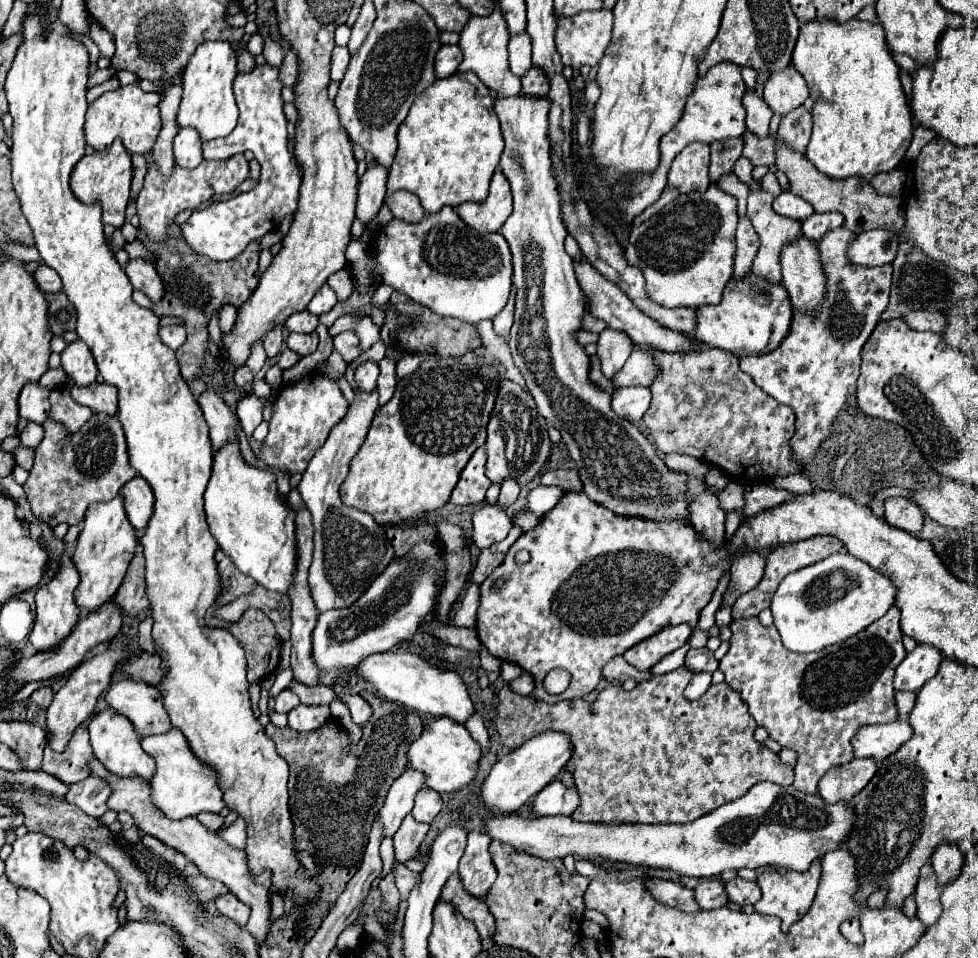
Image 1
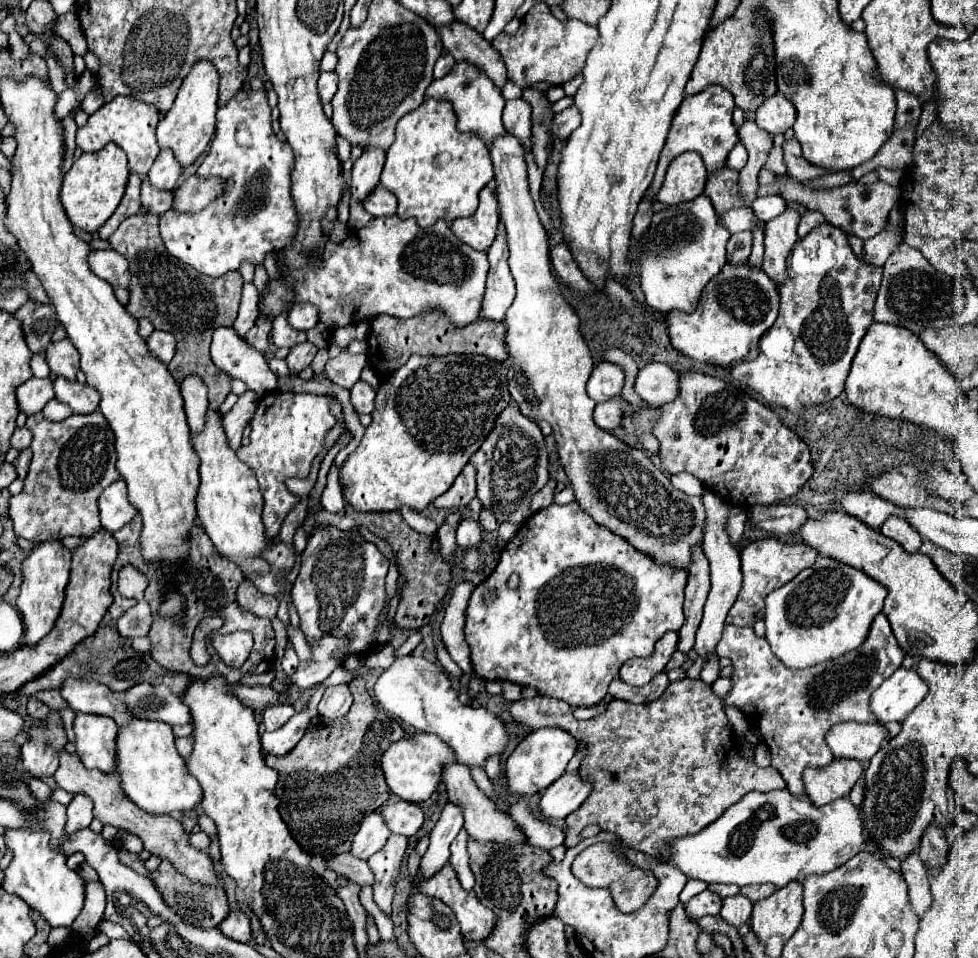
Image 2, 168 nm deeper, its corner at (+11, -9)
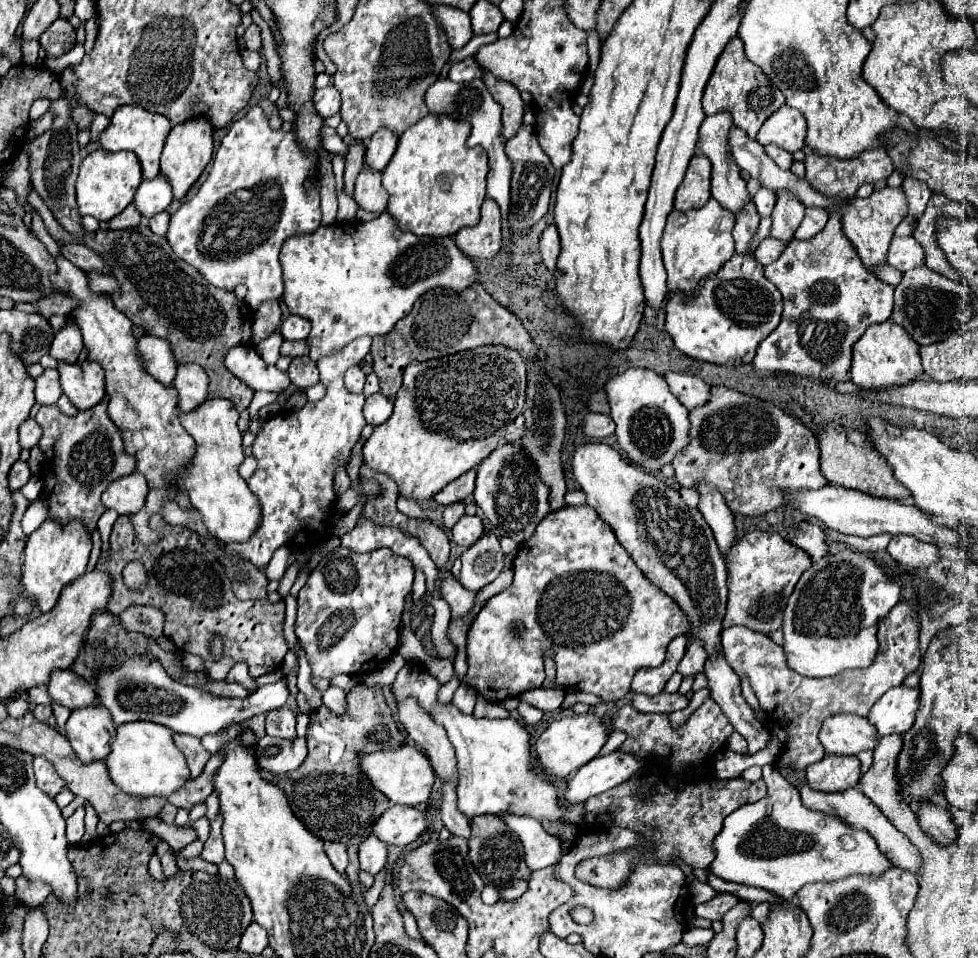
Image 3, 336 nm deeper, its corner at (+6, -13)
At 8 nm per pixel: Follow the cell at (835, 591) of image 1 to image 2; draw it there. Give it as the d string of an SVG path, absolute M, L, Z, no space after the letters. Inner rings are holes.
M820 556L820 560L802 570L794 580L784 584L782 588L770 592L766 596L766 610L764 610L764 622L766 622L766 640L770 642L772 652L790 668L808 668L824 660L838 658L854 648L858 648L870 630L870 624L874 616L882 610L884 598L888 590L872 580L870 576L854 570L852 566L840 564L828 556Z

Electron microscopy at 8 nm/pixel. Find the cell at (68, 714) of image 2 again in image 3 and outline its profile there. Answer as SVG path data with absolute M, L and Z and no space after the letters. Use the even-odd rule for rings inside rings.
M51 704L51 708L53 708L53 714L55 714L55 718L57 718L57 730L63 732L63 730L65 730L65 722L67 722L71 710L67 710L67 708L59 706L59 704Z

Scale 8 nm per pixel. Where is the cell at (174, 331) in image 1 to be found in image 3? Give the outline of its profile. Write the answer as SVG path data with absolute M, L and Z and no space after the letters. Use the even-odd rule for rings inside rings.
M143 336L137 344L137 352L139 352L139 358L143 360L145 370L155 380L159 380L163 386L173 384L177 362L175 362L175 356L171 354L171 346L167 340L155 338L155 336Z

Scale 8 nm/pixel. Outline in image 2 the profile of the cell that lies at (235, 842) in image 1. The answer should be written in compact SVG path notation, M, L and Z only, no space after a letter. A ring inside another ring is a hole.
M200 830L200 832L196 832L196 834L190 834L190 844L192 844L194 848L202 850L202 852L208 852L208 848L210 848L210 838Z

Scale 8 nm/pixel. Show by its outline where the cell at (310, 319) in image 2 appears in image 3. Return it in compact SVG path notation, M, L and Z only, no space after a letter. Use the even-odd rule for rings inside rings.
M289 316L283 324L281 324L281 334L285 340L305 340L309 336L309 330L311 330L311 324L305 320L305 318L299 318L299 316Z

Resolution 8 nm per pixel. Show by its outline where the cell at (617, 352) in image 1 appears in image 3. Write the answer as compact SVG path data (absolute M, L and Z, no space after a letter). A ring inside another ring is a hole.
M629 368L615 376L605 392L609 396L611 418L615 422L615 436L627 458L647 472L659 472L675 458L675 452L683 450L689 442L689 418L687 408L671 394L663 376L647 368Z

